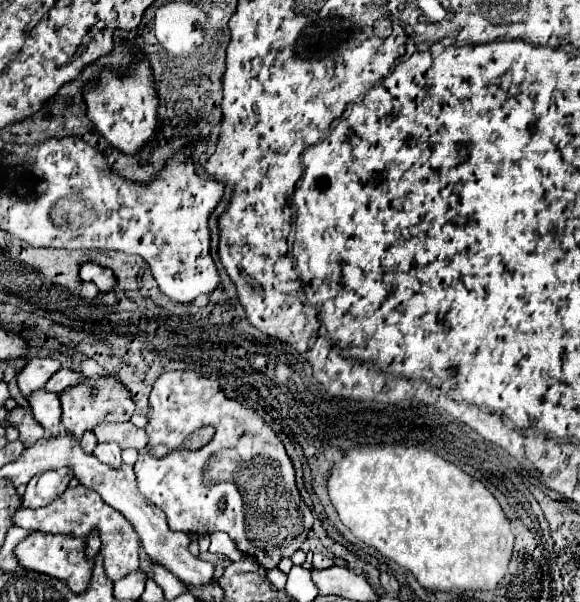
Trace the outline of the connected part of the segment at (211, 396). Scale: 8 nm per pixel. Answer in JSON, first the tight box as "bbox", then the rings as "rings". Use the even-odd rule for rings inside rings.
{"bbox":[134,370,314,570],"rings":[[[172,370],[162,374],[152,392],[150,392],[150,406],[152,406],[152,420],[146,426],[146,434],[150,438],[150,446],[166,444],[172,452],[166,458],[150,458],[140,456],[134,464],[138,490],[158,506],[166,518],[168,526],[176,532],[210,535],[214,532],[226,532],[240,552],[258,560],[258,564],[266,570],[276,568],[282,558],[290,558],[296,550],[300,550],[312,530],[314,518],[310,508],[304,504],[298,486],[296,486],[296,472],[290,456],[284,450],[282,440],[278,434],[256,414],[254,408],[228,398],[222,386],[194,370]],[[212,424],[216,428],[216,436],[208,446],[198,452],[178,450],[184,438],[202,428]],[[226,498],[226,510],[218,512],[218,500]]]}

